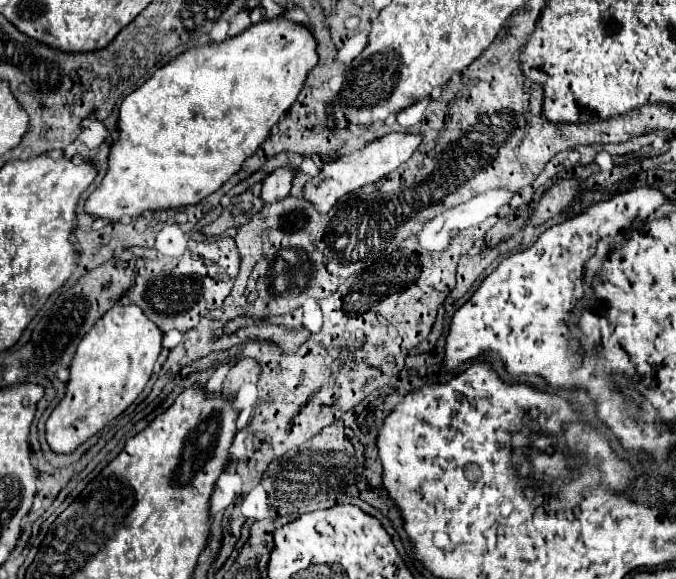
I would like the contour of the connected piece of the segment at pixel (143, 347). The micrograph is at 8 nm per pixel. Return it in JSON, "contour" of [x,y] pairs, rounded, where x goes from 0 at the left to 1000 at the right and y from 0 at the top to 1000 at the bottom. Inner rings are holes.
{"contour":[[[167,528],[143,560],[126,577],[126,584],[117,591],[111,618],[102,632],[105,653],[99,660],[99,680],[87,694],[87,701],[78,708],[78,715],[70,725],[70,763],[81,781],[108,781],[117,767],[123,767],[129,756],[143,750],[158,729],[173,722],[188,701],[197,698],[197,691],[212,677],[214,663],[223,653],[226,629],[232,615],[238,611],[238,591],[241,591],[241,573],[226,560],[209,532],[197,528]]]}

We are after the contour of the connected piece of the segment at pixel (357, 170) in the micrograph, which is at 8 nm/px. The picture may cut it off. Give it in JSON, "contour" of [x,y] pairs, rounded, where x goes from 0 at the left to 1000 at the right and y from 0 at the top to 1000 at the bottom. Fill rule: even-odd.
{"contour":[[[570,231],[564,238],[555,238],[531,259],[522,259],[516,266],[507,266],[507,269],[499,269],[496,276],[481,280],[475,297],[454,314],[448,335],[454,345],[460,345],[469,356],[472,366],[487,366],[496,356],[496,349],[504,345],[510,335],[564,311],[570,301],[581,297],[596,280],[602,280],[617,259],[617,252],[623,249],[623,242],[626,235],[620,231]]]}

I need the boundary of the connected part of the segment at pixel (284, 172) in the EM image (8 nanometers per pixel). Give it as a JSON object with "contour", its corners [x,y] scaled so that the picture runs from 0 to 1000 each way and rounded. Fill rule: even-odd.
{"contour":[[[428,283],[410,290],[407,297],[401,297],[389,311],[389,328],[386,328],[389,349],[410,349],[410,345],[428,339],[436,301],[439,301],[439,294],[433,287],[428,287]]]}

